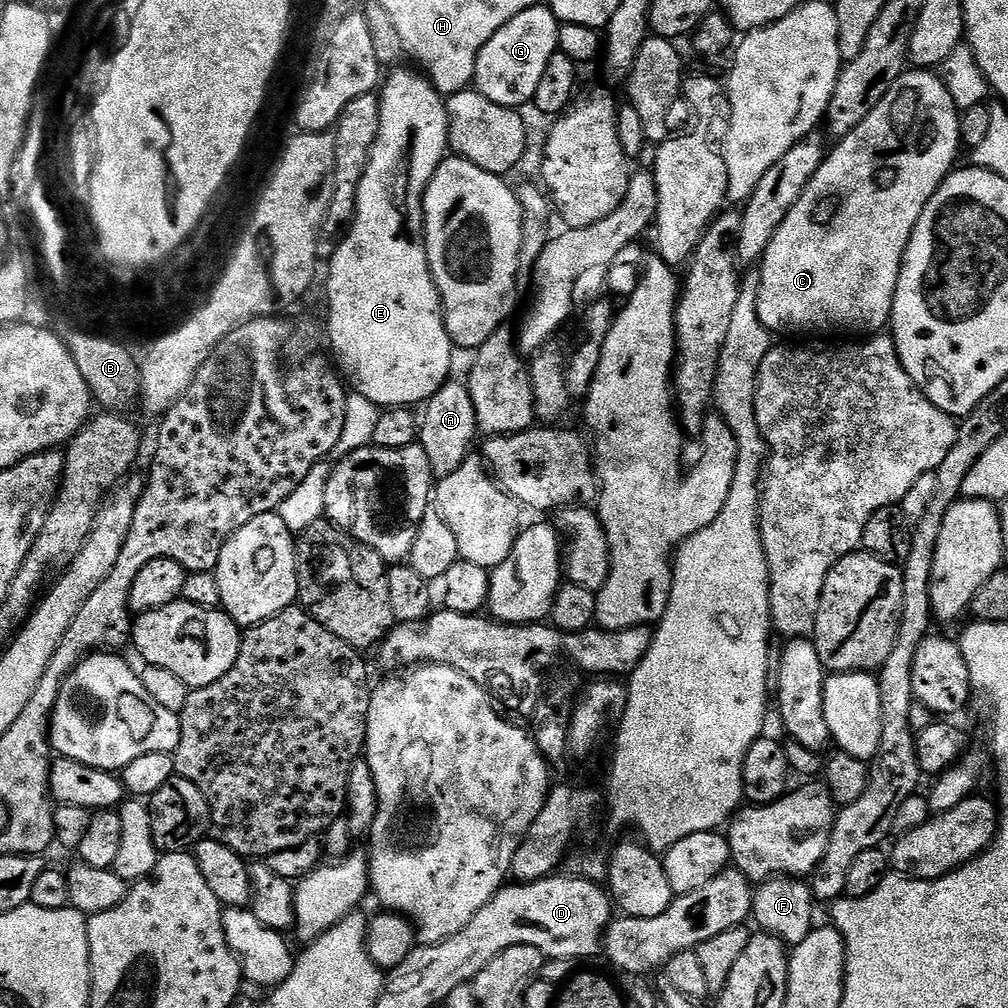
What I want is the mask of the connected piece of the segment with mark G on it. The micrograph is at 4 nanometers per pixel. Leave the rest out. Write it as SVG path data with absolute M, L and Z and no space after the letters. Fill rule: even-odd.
M547 6L522 10L522 14L510 18L478 54L475 91L490 98L490 102L498 102L498 106L520 110L523 104L531 105L536 98L538 82L542 82L542 73L560 47L560 26Z

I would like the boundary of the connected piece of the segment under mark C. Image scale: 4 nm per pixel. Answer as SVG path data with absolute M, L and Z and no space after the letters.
M908 70L905 71L904 75L898 77L894 86L890 86L886 98L882 98L882 102L878 102L878 106L874 106L874 110L870 110L866 122L862 122L862 126L858 126L858 130L854 130L850 135L843 137L837 144L840 145L833 152L831 149L825 155L822 166L818 166L814 178L810 178L806 190L798 198L798 202L794 202L794 206L790 210L790 214L786 214L782 226L778 226L770 246L766 246L764 259L759 261L760 301L758 302L758 318L764 323L764 327L768 329L769 333L849 332L852 335L849 337L864 338L869 334L883 333L889 327L900 268L904 264L904 255L908 249L910 238L914 234L914 226L918 226L918 218L922 218L922 210L926 210L930 198L934 198L940 183L958 164L956 151L961 151L962 148L960 112L954 98L950 98L950 90L946 90L943 79L935 71Z

